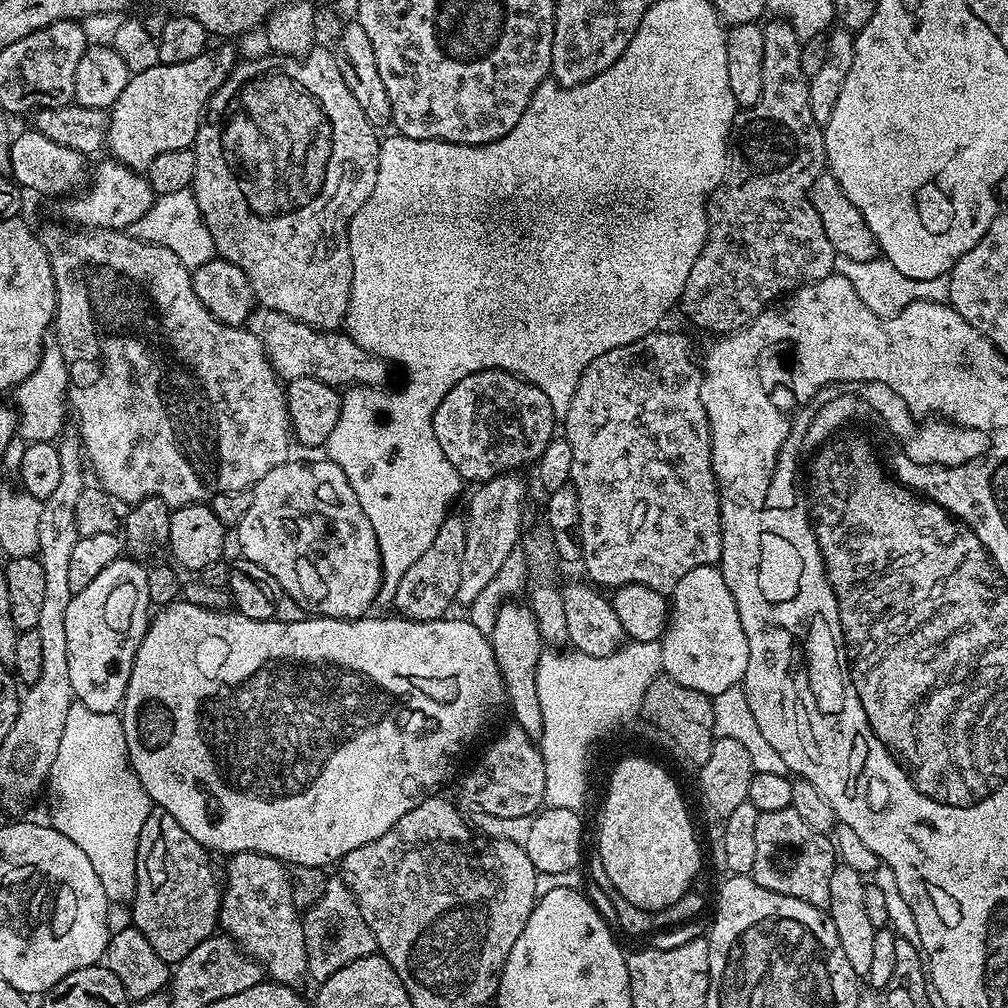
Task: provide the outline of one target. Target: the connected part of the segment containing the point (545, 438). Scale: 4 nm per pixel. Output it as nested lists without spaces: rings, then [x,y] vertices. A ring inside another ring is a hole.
[[[487,368],[462,378],[462,382],[458,382],[458,386],[454,386],[446,398],[442,398],[434,414],[434,434],[442,446],[442,454],[446,454],[450,466],[458,470],[464,482],[493,480],[515,473],[520,470],[516,468],[524,468],[527,464],[528,467],[535,465],[557,428],[558,418],[550,406],[550,398],[546,398],[546,394],[542,394],[542,390],[538,390],[538,386],[530,381],[521,380],[513,372],[504,372],[501,368]]]

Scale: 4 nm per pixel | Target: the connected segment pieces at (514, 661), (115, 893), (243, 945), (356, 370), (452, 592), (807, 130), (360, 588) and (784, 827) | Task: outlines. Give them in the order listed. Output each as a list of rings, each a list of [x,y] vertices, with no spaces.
[[[508,600],[500,605],[490,639],[499,664],[499,672],[503,674],[505,697],[509,709],[512,708],[515,718],[513,721],[528,737],[538,740],[544,729],[536,682],[536,668],[542,651],[542,637],[533,611],[527,605],[522,606],[514,601]]]
[[[74,702],[66,714],[58,758],[54,758],[46,784],[52,787],[56,799],[51,827],[66,834],[74,846],[82,846],[109,902],[127,905],[136,893],[136,851],[142,822],[146,822],[154,805],[128,762],[121,717],[116,712],[90,710]]]
[[[237,852],[227,860],[220,897],[219,931],[234,940],[245,956],[255,960],[269,981],[300,986],[308,976],[308,959],[304,922],[292,904],[289,865],[277,856],[262,852]]]
[[[261,307],[249,315],[246,327],[258,338],[264,357],[277,376],[285,381],[318,378],[318,382],[333,386],[380,386],[388,376],[389,365],[369,356],[366,349],[359,348],[343,331],[311,328],[278,310]]]
[[[448,514],[440,521],[436,530],[434,542],[430,542],[430,550],[418,558],[402,574],[398,586],[391,593],[392,600],[401,617],[405,620],[439,620],[452,604],[452,599],[457,599],[460,591],[460,551],[464,549],[464,520],[461,517]]]
[[[787,19],[772,20],[769,24],[763,25],[764,30],[764,53],[762,54],[762,98],[753,108],[746,108],[737,111],[732,119],[732,131],[730,133],[730,170],[724,175],[722,190],[712,193],[706,207],[708,209],[708,237],[702,246],[702,254],[694,258],[694,266],[690,270],[690,278],[686,278],[684,292],[679,298],[678,304],[684,312],[702,328],[706,328],[712,334],[731,334],[741,326],[749,323],[758,311],[756,305],[756,291],[772,284],[777,280],[780,284],[792,284],[788,286],[799,286],[802,284],[813,284],[822,278],[833,275],[836,252],[830,246],[830,238],[826,238],[826,230],[822,228],[822,218],[818,218],[818,210],[810,203],[812,187],[814,182],[822,175],[825,175],[828,155],[824,145],[824,130],[821,124],[814,118],[810,110],[810,90],[808,81],[810,77],[802,70],[800,61],[801,41],[795,39],[792,30],[788,26]]]
[[[292,458],[282,466],[274,466],[274,470],[270,470],[270,474],[266,474],[266,478],[262,478],[254,485],[251,494],[250,510],[246,510],[246,514],[234,529],[236,540],[240,543],[239,555],[245,560],[254,562],[254,566],[262,566],[262,570],[266,570],[266,574],[270,574],[270,578],[274,578],[274,582],[279,586],[281,593],[287,599],[289,596],[294,603],[309,608],[312,611],[309,613],[334,618],[335,620],[359,620],[361,616],[369,615],[371,608],[368,607],[375,602],[376,595],[379,594],[380,588],[382,589],[384,584],[384,567],[380,561],[380,547],[378,546],[378,538],[374,534],[374,528],[370,526],[370,520],[366,518],[366,514],[358,502],[358,494],[354,494],[346,474],[342,474],[340,467],[327,458],[308,461]]]
[[[792,807],[760,813],[758,827],[754,829],[752,879],[758,882],[758,886],[766,886],[766,890],[827,909],[830,902],[830,874],[834,874],[838,857],[835,846],[826,837],[823,831],[807,825]]]

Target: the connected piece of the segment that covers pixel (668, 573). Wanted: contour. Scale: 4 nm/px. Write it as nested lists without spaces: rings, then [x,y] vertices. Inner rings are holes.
[[[657,330],[648,333],[647,336],[640,340],[635,340],[632,344],[623,344],[614,350],[606,350],[606,354],[598,354],[598,358],[594,358],[594,362],[590,362],[590,366],[586,366],[586,370],[582,374],[582,378],[578,382],[578,386],[574,390],[574,398],[570,398],[570,410],[562,417],[562,434],[570,442],[570,454],[574,458],[574,466],[572,467],[571,485],[576,489],[578,498],[580,499],[580,550],[582,553],[582,565],[588,571],[587,579],[593,585],[612,584],[611,586],[619,586],[622,584],[645,584],[654,590],[665,594],[671,593],[676,584],[690,570],[702,566],[703,564],[716,564],[720,558],[720,494],[716,487],[716,475],[712,473],[712,435],[708,429],[708,419],[704,417],[704,407],[700,401],[700,378],[701,373],[698,371],[698,364],[692,361],[692,356],[688,353],[688,344],[676,332],[663,332]]]

